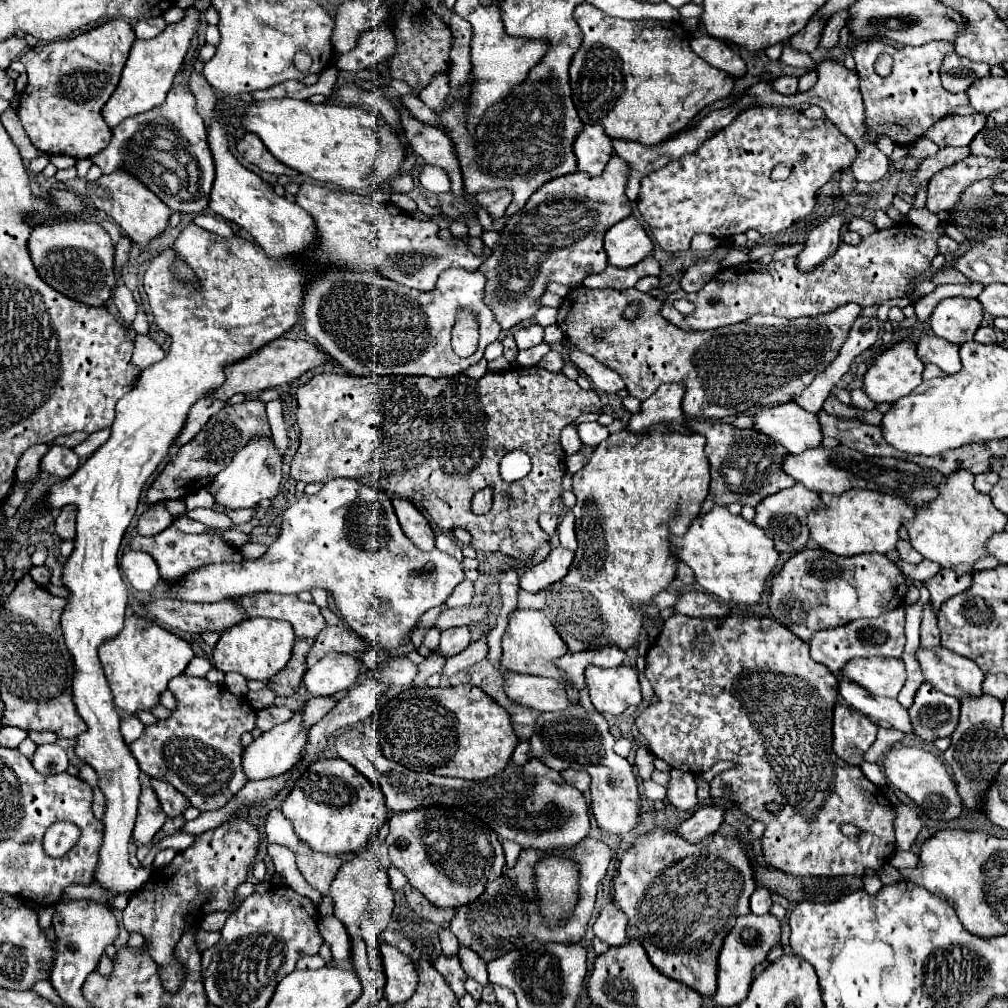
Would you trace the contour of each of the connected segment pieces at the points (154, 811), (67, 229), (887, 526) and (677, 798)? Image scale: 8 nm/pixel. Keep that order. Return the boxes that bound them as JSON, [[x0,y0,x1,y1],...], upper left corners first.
[[134,787,166,845],[30,217,116,305],[808,489,914,557],[666,769,698,811]]

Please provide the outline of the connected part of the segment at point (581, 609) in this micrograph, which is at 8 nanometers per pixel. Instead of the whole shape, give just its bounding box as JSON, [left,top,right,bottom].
[518,425,710,651]

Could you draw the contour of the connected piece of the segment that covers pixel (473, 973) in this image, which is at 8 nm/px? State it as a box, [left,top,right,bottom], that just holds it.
[458,947,488,985]

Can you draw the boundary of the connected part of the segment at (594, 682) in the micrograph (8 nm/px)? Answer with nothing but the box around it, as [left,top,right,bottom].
[586,665,642,715]

